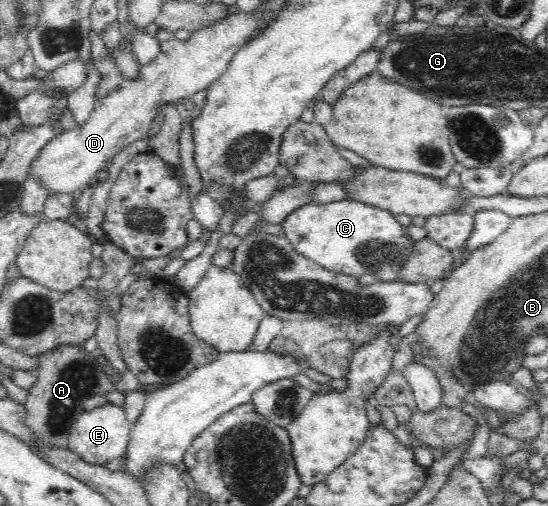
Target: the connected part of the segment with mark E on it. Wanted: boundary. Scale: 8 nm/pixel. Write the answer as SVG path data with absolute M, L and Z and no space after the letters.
M109 403L90 412L85 411L76 419L69 437L69 450L86 465L104 467L109 462L120 461L125 457L130 430L131 423L125 410Z

